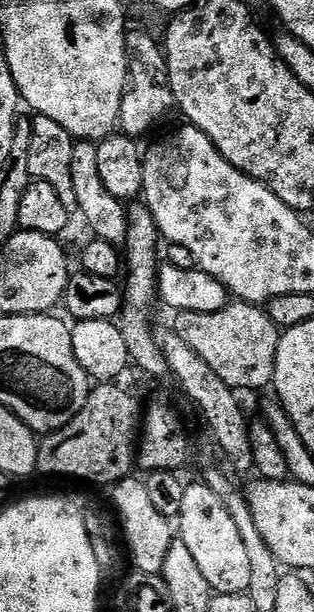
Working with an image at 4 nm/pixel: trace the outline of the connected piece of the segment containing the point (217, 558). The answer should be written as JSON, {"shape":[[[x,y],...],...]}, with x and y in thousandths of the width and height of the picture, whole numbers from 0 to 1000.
{"shape":[[[646,788],[592,791],[586,822],[573,825],[573,840],[561,845],[561,869],[586,892],[599,892],[611,913],[634,922],[653,941],[678,943],[682,935],[707,935],[720,928],[720,948],[672,946],[672,969],[697,974],[774,972],[787,943],[771,938],[755,941],[758,925],[764,931],[764,918],[780,912],[774,881],[764,879],[748,853],[729,850],[729,837],[713,830],[713,822]]]}

